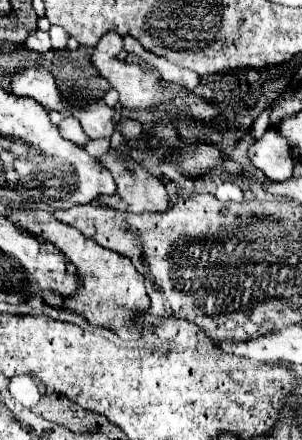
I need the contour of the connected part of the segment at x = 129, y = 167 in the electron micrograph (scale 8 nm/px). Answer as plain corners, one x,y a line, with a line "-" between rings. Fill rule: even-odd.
124,143
124,147
120,151
108,151
106,155
100,157
100,161
110,169
110,173
114,175
114,181
118,185
118,191
110,197
102,195
100,203
110,207
110,209
116,209
116,211
128,211
128,213
154,213
156,207
168,207
168,193
166,193
166,187
160,179
156,179
154,175
150,175
144,167
140,167
136,161
132,161
130,157
122,159
120,153
126,153
128,155
128,143

